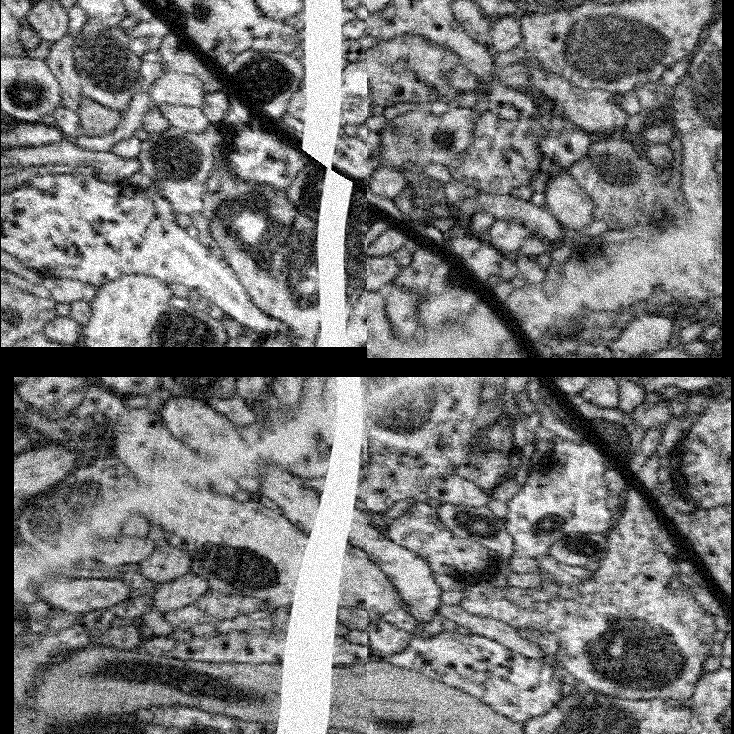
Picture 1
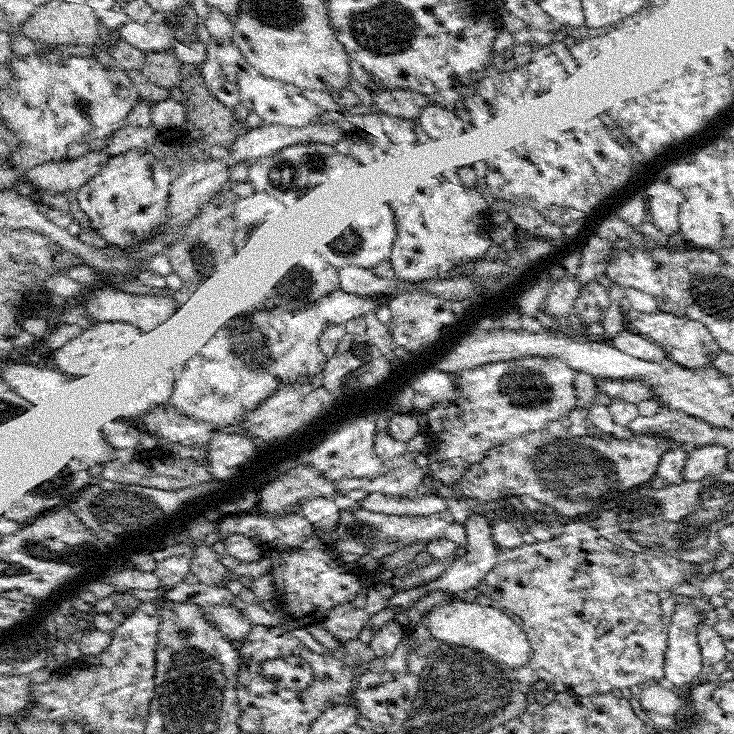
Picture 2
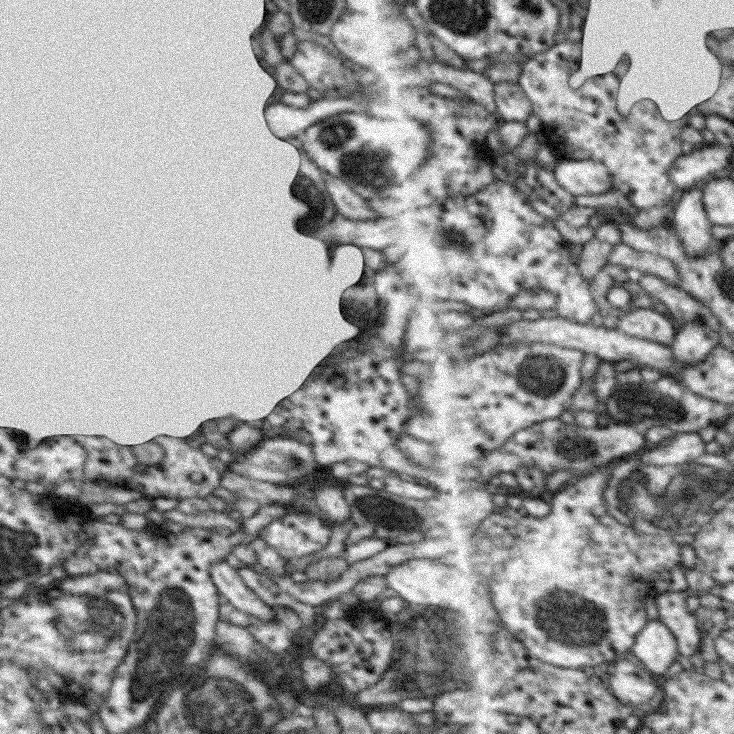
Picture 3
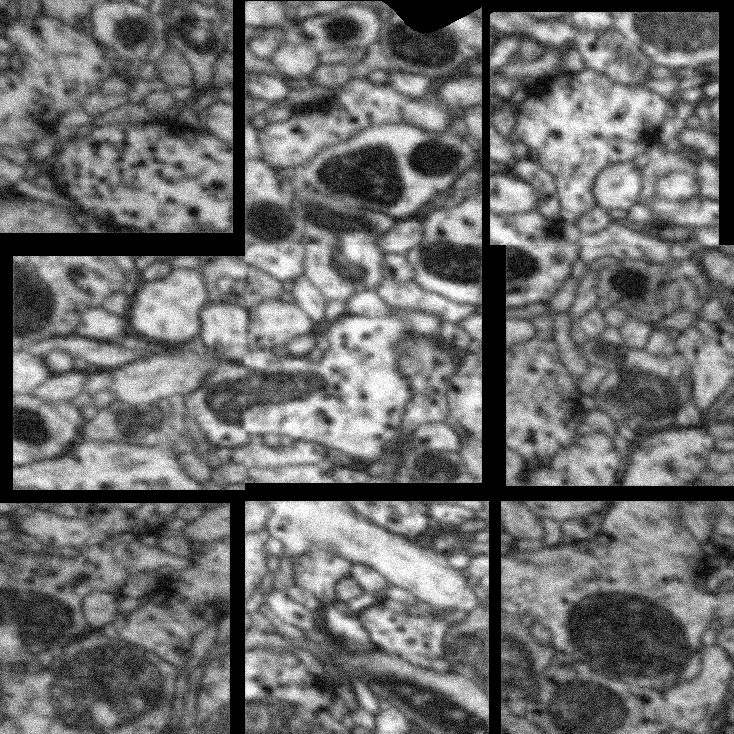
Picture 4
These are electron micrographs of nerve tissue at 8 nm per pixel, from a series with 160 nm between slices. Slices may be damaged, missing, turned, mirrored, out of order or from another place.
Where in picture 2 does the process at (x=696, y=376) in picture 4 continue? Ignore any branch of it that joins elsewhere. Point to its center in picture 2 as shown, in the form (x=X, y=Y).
(x=688, y=342)

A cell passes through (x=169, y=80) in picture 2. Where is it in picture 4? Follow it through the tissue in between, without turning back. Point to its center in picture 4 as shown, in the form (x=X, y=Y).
(x=175, y=70)

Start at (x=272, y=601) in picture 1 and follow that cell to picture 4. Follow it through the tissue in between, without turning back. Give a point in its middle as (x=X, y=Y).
(x=311, y=516)

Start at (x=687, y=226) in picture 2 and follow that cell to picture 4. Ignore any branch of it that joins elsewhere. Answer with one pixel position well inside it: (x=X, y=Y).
(x=675, y=186)

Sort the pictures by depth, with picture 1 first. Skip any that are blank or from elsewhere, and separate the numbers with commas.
1, 4, 3, 2

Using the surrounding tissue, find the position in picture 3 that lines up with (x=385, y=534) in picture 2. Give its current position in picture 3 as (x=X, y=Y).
(x=387, y=509)

